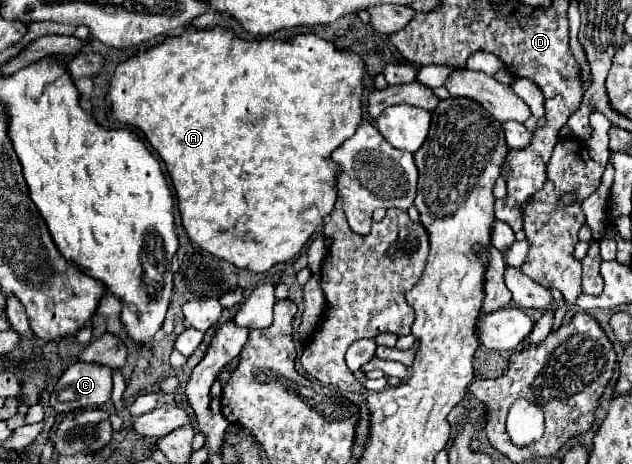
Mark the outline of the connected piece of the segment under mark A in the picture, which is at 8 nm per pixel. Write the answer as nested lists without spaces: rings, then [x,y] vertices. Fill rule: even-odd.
[[[213,27],[213,29],[199,29],[175,35],[161,45],[139,53],[115,69],[109,87],[109,101],[111,111],[121,123],[129,123],[139,127],[151,147],[161,155],[171,175],[173,187],[177,191],[179,211],[183,219],[183,227],[191,241],[195,241],[203,251],[221,257],[241,269],[249,269],[255,273],[265,273],[273,265],[293,259],[301,253],[307,245],[309,237],[323,225],[329,213],[335,209],[337,201],[337,177],[341,167],[331,161],[333,149],[341,145],[347,137],[351,137],[363,121],[363,77],[365,77],[365,61],[357,53],[341,51],[335,43],[325,41],[317,35],[297,35],[293,39],[241,39],[231,29]]]

